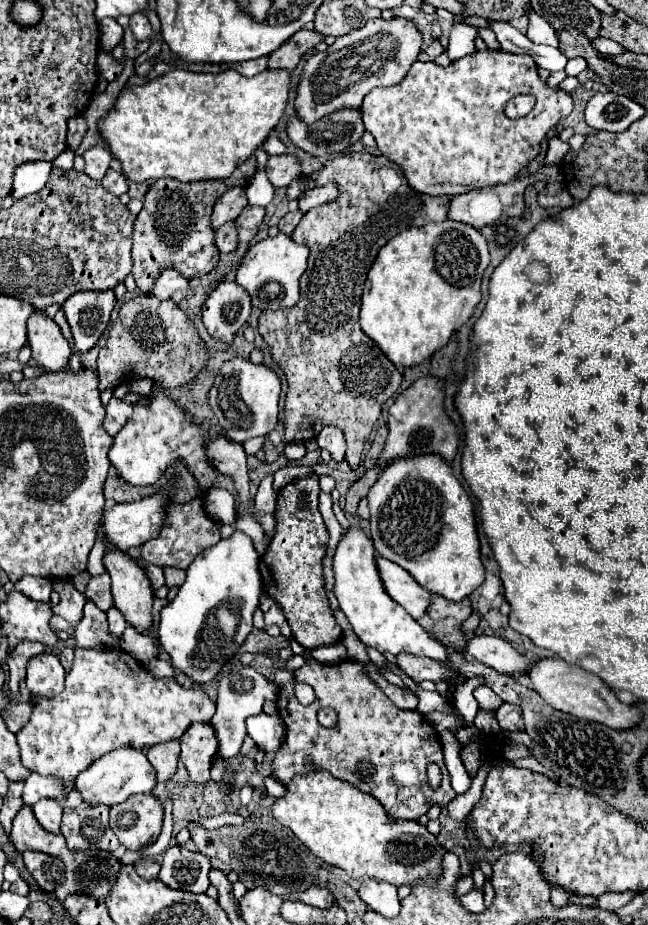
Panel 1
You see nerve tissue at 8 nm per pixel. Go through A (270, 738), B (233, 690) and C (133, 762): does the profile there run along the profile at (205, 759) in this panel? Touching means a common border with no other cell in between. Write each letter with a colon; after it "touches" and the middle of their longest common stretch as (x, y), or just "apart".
A: apart
B: touches (215, 736)
C: apart

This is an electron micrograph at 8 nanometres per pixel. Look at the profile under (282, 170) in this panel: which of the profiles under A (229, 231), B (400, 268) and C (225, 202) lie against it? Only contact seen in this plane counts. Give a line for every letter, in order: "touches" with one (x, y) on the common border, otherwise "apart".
A: apart
B: apart
C: apart

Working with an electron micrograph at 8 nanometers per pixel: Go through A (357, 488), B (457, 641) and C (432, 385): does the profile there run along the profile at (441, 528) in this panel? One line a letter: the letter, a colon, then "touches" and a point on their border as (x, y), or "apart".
A: touches (374, 483)
B: touches (450, 599)
C: touches (418, 455)

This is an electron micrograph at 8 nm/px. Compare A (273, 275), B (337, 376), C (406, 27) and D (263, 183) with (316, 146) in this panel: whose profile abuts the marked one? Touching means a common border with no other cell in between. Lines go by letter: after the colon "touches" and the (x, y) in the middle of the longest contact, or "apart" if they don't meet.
A: apart
B: touches (334, 155)
C: touches (326, 115)
D: apart

